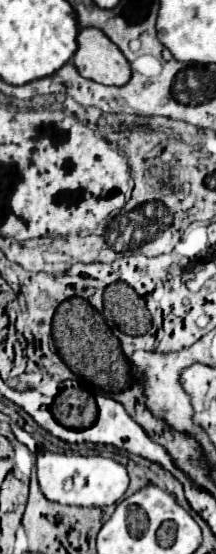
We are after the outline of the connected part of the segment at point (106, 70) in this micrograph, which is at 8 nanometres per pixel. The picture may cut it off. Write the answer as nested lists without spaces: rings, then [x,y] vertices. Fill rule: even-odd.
[[[98,29],[78,31],[78,49],[72,57],[78,73],[102,85],[124,85],[130,79],[130,63],[118,47]]]

